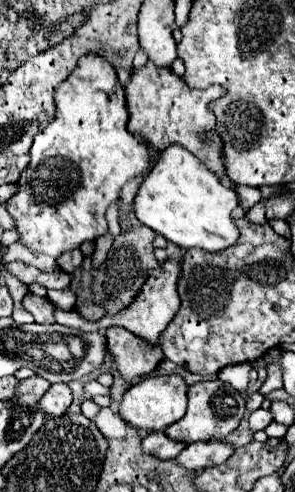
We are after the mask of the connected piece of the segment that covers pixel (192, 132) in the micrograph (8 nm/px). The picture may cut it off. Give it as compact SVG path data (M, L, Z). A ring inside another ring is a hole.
M146 61L144 67L132 69L130 79L126 83L126 109L128 109L128 131L140 133L146 141L162 151L172 143L186 147L192 155L196 155L216 177L224 179L224 163L222 163L222 139L216 133L216 117L210 109L210 103L226 93L222 85L210 85L206 89L190 89L182 77L178 77L172 69L158 69L152 61Z

